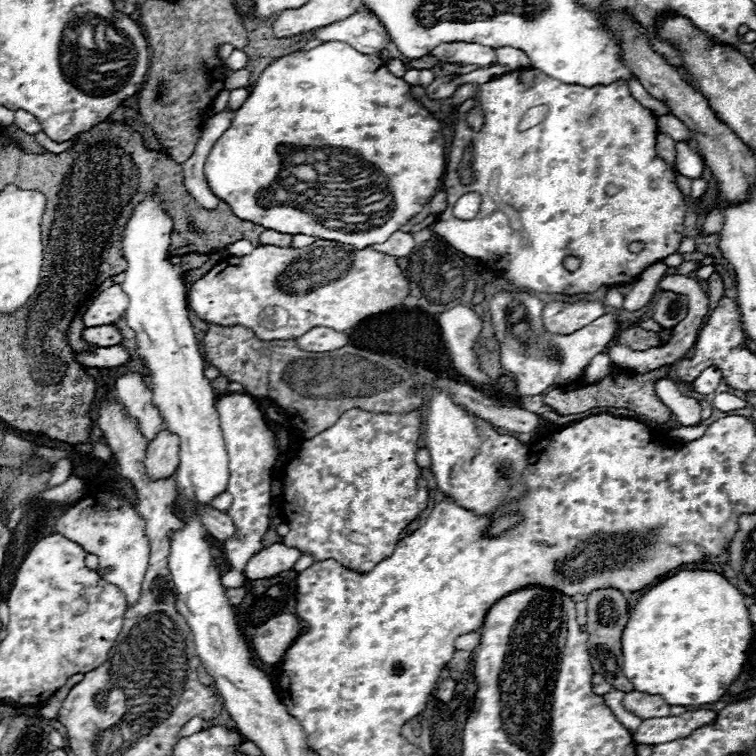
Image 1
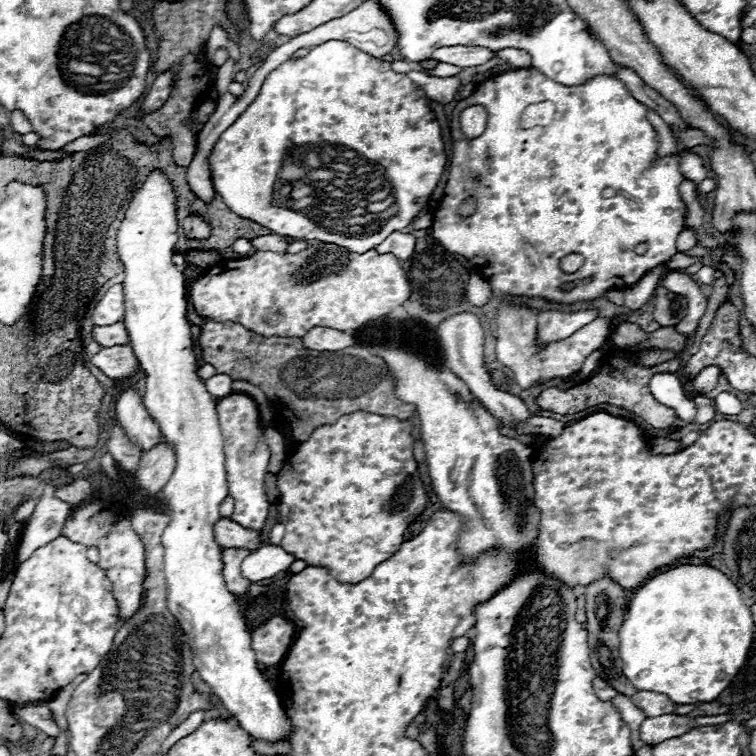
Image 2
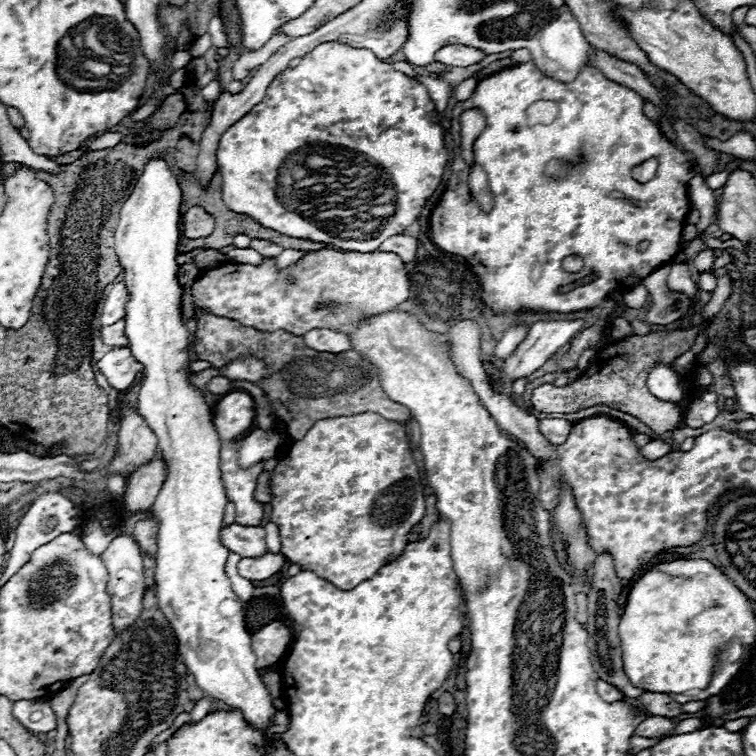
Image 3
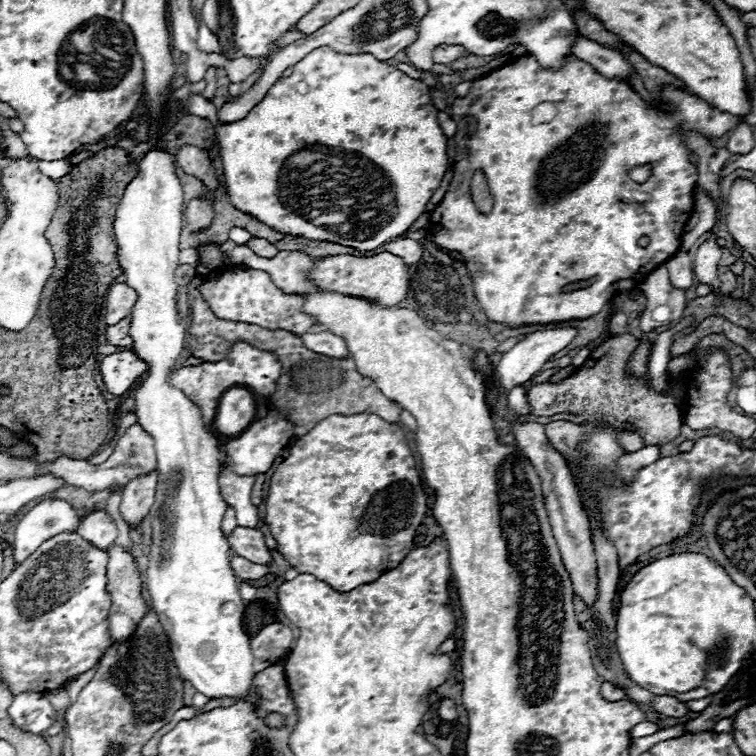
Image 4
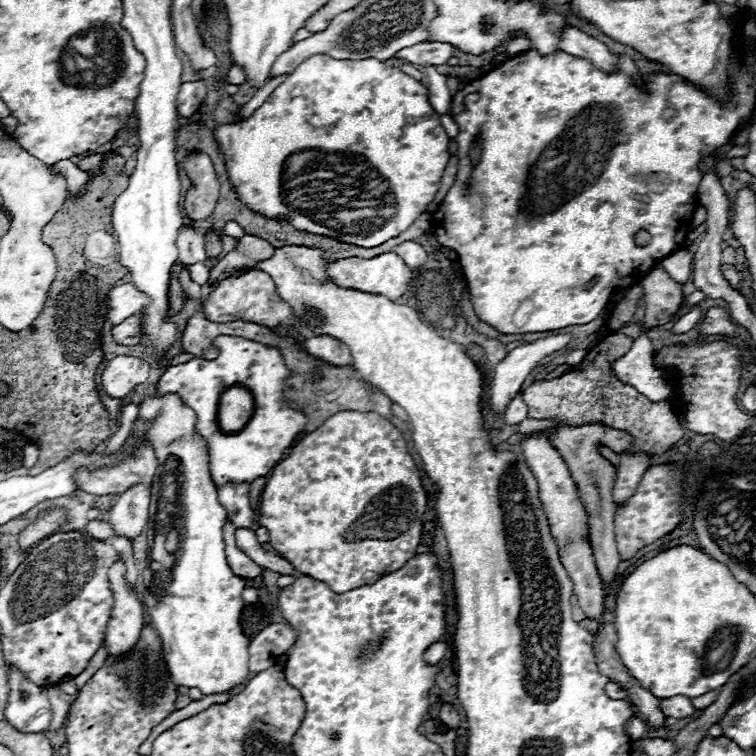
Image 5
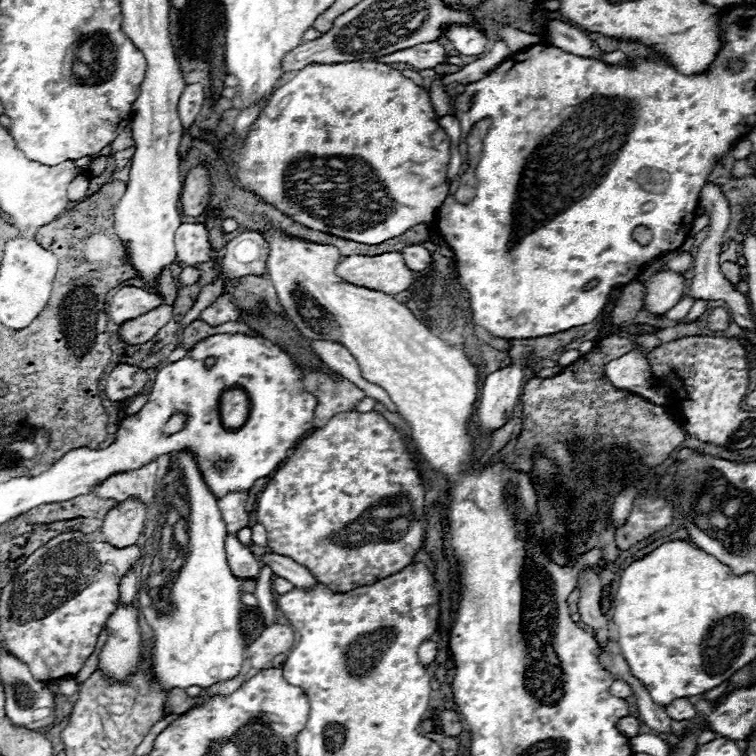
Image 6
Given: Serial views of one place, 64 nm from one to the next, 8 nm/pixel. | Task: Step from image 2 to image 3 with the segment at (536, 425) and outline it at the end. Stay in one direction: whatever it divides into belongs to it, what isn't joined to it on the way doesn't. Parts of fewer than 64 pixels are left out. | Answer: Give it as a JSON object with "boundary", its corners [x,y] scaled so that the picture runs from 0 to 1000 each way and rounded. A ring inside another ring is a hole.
{"boundary":[[[735,553],[714,556],[714,571],[722,577],[725,585],[730,585],[735,590],[749,585],[757,566],[759,566],[759,561],[751,558],[751,556],[735,556]]]}

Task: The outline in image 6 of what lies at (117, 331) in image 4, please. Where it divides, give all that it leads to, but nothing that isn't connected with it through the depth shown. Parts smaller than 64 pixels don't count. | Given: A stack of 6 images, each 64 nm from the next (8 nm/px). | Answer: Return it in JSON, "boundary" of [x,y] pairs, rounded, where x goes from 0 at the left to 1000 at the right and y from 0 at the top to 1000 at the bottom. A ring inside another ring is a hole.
{"boundary":[[[214,402],[212,407],[190,415],[190,418],[183,418],[180,423],[169,423],[169,429],[161,429],[159,444],[169,455],[188,455],[188,452],[198,450],[217,429],[222,429],[225,421],[228,421],[228,405]]]}

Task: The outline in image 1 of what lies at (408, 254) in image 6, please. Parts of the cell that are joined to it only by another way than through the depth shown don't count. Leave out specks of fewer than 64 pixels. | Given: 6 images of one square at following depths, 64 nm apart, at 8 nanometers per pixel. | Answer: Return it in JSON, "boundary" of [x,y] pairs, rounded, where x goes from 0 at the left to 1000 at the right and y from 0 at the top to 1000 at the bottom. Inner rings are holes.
{"boundary":[[[526,304],[508,323],[495,323],[492,328],[500,331],[500,333],[524,339],[524,341],[534,341],[548,331],[548,315],[545,315],[545,310]]]}

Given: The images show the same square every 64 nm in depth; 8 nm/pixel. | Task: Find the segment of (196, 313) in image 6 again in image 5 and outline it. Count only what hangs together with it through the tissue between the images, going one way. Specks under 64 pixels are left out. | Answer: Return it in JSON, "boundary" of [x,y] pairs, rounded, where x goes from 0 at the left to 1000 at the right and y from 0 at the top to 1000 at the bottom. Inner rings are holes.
{"boundary":[[[323,310],[310,331],[304,331],[278,360],[278,370],[272,376],[265,378],[265,397],[267,397],[267,407],[278,392],[278,386],[283,386],[288,381],[291,373],[296,373],[299,368],[304,365],[317,365],[323,360],[331,360],[331,357],[339,357],[339,349],[352,344],[354,339],[360,339],[362,333],[362,325],[344,315],[344,312],[331,312],[331,310]]]}

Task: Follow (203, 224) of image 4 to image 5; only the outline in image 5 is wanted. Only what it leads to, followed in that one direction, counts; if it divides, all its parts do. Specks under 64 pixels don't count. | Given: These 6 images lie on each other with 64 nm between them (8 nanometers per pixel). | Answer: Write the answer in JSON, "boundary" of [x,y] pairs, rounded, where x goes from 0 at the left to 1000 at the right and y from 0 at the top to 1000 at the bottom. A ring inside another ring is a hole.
{"boundary":[[[251,204],[243,214],[243,225],[254,241],[254,249],[241,265],[241,278],[251,291],[270,291],[280,283],[288,265],[283,220],[272,204]]]}

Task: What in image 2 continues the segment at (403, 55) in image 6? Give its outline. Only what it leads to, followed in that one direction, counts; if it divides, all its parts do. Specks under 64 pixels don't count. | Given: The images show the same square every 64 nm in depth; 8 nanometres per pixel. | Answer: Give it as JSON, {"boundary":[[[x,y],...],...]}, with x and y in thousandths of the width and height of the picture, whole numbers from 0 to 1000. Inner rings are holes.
{"boundary":[[[587,61],[587,63],[577,66],[579,82],[601,85],[608,90],[635,87],[635,85],[646,82],[651,74],[653,71],[646,63],[635,63],[635,61]]]}

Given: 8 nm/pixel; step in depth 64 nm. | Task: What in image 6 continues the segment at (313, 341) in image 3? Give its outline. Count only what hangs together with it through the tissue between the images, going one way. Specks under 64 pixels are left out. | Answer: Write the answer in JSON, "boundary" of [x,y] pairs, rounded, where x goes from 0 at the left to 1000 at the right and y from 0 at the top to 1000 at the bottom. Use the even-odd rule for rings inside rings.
{"boundary":[[[415,450],[413,452],[413,463],[418,466],[418,471],[437,487],[442,489],[444,495],[455,497],[458,503],[463,503],[466,508],[476,511],[484,521],[487,521],[487,513],[489,508],[479,500],[479,492],[476,492],[476,484],[471,479],[471,474],[447,452],[431,452],[431,450]]]}

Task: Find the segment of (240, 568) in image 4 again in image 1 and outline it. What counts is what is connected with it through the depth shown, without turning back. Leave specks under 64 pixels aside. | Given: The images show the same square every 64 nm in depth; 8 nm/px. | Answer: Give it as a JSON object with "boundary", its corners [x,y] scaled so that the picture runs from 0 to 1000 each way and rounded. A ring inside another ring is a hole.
{"boundary":[[[360,720],[354,725],[347,725],[339,735],[328,741],[323,749],[323,762],[328,767],[344,767],[357,765],[370,757],[386,754],[392,741],[397,738],[397,730],[389,725],[381,725],[376,720]]]}

